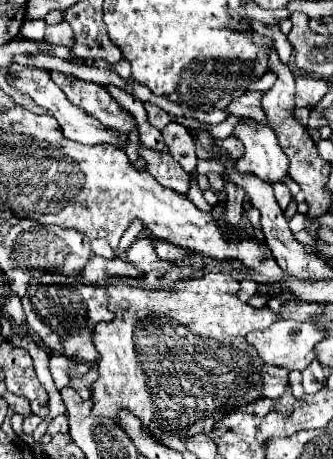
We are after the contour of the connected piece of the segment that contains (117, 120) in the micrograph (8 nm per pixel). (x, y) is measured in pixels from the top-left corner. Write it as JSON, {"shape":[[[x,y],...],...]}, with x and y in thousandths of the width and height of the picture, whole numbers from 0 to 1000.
{"shape":[[[153,157],[153,170],[189,192],[213,227],[237,227],[243,235],[255,235],[255,244],[309,266],[315,279],[327,275],[351,288],[387,292],[411,275],[405,257],[351,227],[351,218],[321,200],[315,187],[249,179],[183,157]]]}

